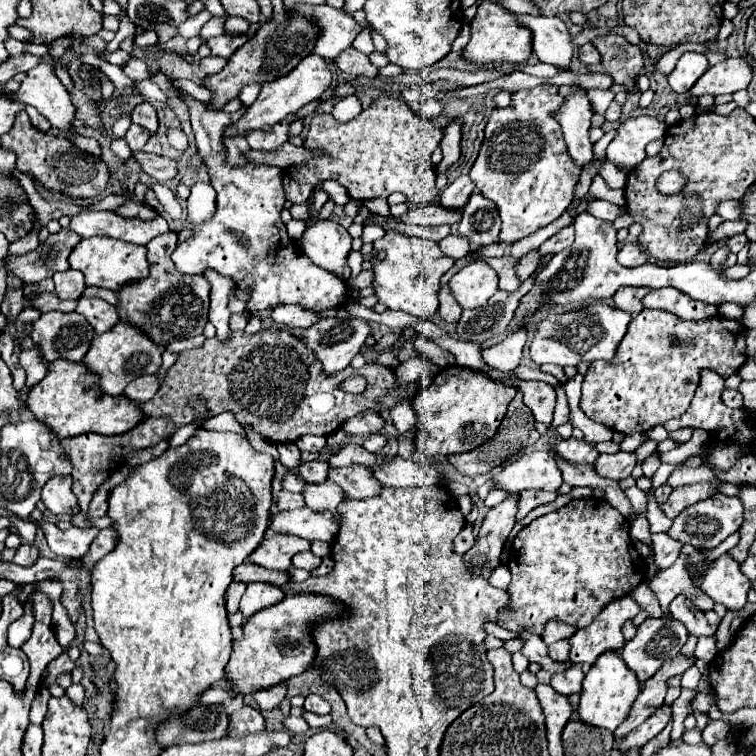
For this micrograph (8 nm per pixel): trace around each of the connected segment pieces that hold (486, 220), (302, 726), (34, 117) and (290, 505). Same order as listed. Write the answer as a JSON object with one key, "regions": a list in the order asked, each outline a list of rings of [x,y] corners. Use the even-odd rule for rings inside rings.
{"regions":[[[[473,189],[469,203],[463,207],[463,219],[459,223],[461,237],[477,243],[477,245],[491,245],[499,241],[501,219],[497,215],[497,207],[493,201],[485,199],[481,191]]],[[[289,715],[285,721],[283,721],[283,725],[289,729],[289,731],[293,731],[293,733],[305,733],[307,729],[309,729],[309,725],[305,723],[305,719],[303,717],[293,717],[293,715]]],[[[27,105],[27,107],[25,107],[25,111],[29,113],[31,123],[33,123],[39,131],[49,131],[49,127],[51,127],[51,125],[49,125],[49,121],[47,121],[39,111],[35,111],[35,107],[29,107],[29,105]]],[[[281,491],[281,495],[277,495],[277,503],[271,509],[271,513],[279,513],[279,511],[289,511],[289,509],[299,509],[303,507],[303,495],[301,493],[289,493],[289,491]]]]}

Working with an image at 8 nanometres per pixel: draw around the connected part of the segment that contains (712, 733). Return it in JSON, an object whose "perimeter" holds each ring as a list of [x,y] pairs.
{"perimeter":[[[712,720],[702,732],[703,742],[712,746],[722,737],[727,737],[730,734],[730,727],[721,720]]]}

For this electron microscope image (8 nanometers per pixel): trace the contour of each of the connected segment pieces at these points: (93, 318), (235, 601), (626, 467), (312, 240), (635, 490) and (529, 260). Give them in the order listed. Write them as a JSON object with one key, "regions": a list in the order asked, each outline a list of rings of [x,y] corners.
{"regions":[[[[81,297],[75,311],[95,327],[95,333],[105,333],[119,321],[117,309],[99,297]]],[[[237,581],[231,583],[231,587],[227,591],[227,611],[229,613],[237,613],[239,611],[239,599],[245,593],[245,589],[247,589],[245,583],[237,583]]],[[[619,451],[615,455],[601,455],[601,459],[595,461],[595,471],[601,475],[601,477],[607,477],[607,479],[615,479],[615,481],[621,481],[625,477],[631,475],[631,471],[635,469],[637,465],[637,455],[635,453],[625,453],[625,451]]],[[[329,219],[317,221],[313,227],[305,229],[299,247],[319,267],[341,275],[341,279],[349,279],[351,269],[347,257],[351,251],[351,235],[339,223]]],[[[637,485],[625,489],[625,495],[627,495],[627,499],[631,501],[631,505],[633,505],[633,509],[635,509],[635,517],[637,517],[641,511],[647,509],[647,495],[645,495]]],[[[531,251],[531,253],[527,253],[525,257],[519,259],[517,273],[519,273],[519,279],[521,279],[521,281],[525,281],[525,279],[537,269],[537,259],[539,259],[539,253],[537,253],[537,251]]]]}

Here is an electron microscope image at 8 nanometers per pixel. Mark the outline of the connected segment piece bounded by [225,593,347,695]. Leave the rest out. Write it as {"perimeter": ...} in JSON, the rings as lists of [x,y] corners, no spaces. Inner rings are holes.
{"perimeter":[[[313,593],[287,595],[281,603],[255,613],[243,625],[243,639],[233,641],[233,653],[225,667],[225,675],[233,683],[233,691],[241,695],[255,693],[257,689],[273,687],[307,671],[317,655],[317,645],[311,639],[313,623],[339,619],[345,613],[345,605],[337,603],[337,599]]]}

